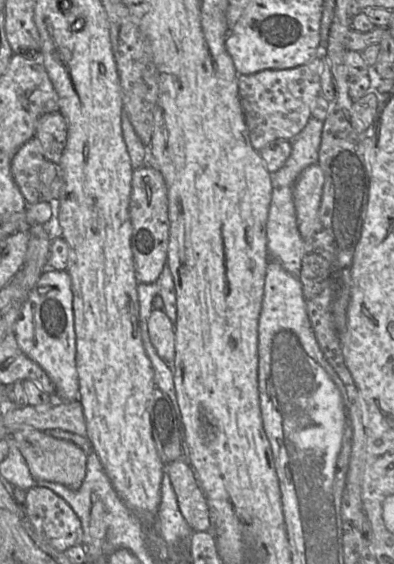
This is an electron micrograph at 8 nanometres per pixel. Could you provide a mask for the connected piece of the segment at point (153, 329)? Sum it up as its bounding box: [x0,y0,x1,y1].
[148,309,175,364]

